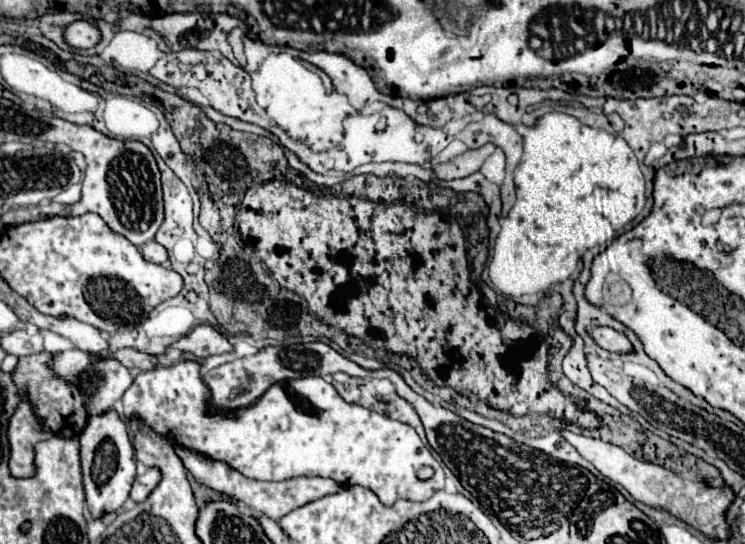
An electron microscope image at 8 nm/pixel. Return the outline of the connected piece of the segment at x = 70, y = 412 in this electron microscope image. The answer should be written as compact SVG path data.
M41 352L35 356L25 356L19 358L19 366L13 372L15 384L17 386L27 386L29 390L29 402L33 404L35 412L45 420L47 428L51 428L55 434L61 436L79 436L81 430L87 424L87 410L85 410L85 396L79 392L79 388L75 384L65 382L63 378L55 376L49 368L47 362L53 358L53 354L49 352Z

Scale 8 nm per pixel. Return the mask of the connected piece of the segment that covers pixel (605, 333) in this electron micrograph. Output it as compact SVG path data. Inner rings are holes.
M605 326L591 328L589 334L601 348L605 348L609 352L619 352L619 354L631 352L631 342L623 334L619 334L617 330L613 330L613 328L605 328Z

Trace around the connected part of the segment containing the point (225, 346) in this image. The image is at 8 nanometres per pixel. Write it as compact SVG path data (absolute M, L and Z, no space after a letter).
M199 324L191 334L179 338L173 348L179 348L183 352L191 352L199 358L207 358L213 354L225 354L233 350L233 344L221 334L217 332L213 326L209 324Z

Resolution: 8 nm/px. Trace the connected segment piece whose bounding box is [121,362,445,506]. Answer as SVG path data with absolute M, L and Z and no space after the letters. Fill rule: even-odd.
M179 362L137 376L123 394L123 414L137 416L173 444L223 460L255 480L323 476L345 486L369 488L385 506L401 498L423 502L445 486L443 468L409 424L345 402L319 376L273 384L251 408L209 416L209 390L201 382L199 370L201 366L195 362ZM421 466L431 466L435 476L421 482L417 478Z

